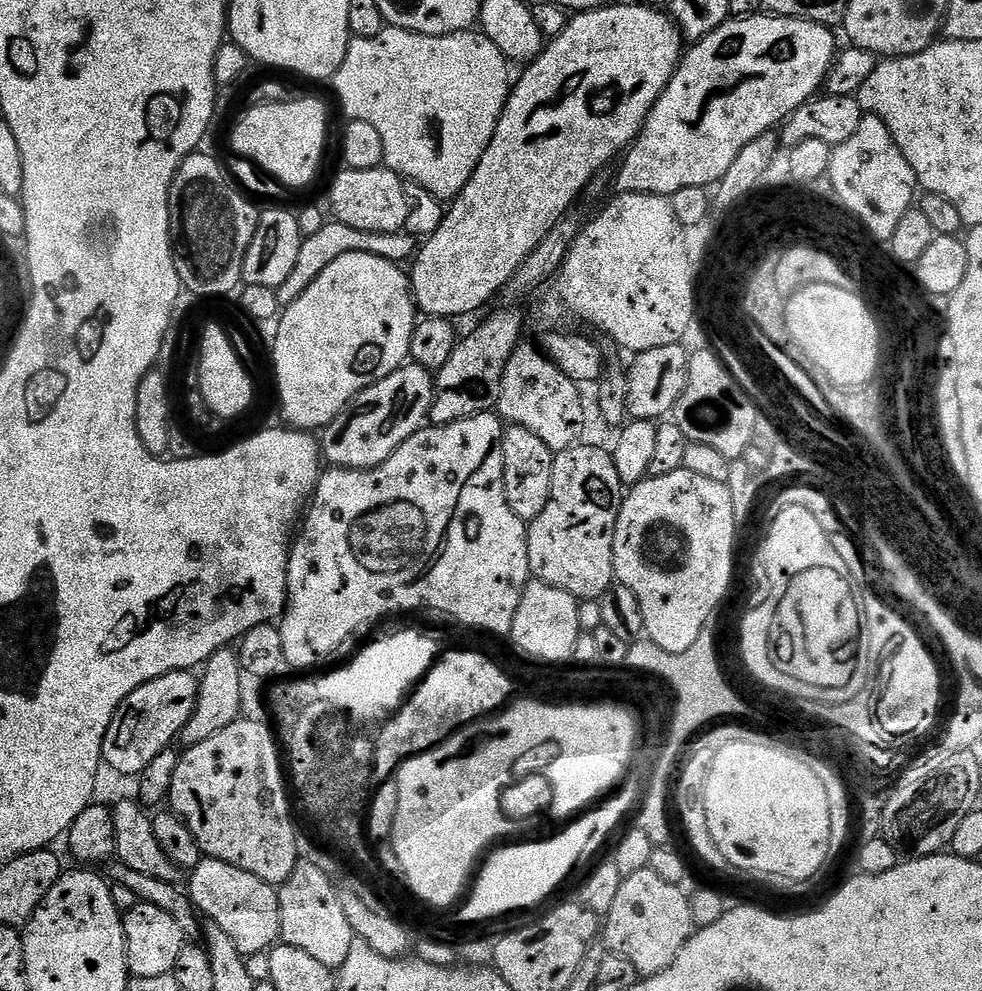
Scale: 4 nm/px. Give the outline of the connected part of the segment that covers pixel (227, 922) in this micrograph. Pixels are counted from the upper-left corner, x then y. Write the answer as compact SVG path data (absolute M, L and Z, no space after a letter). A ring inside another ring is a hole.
M204 858L201 861L201 864L192 872L192 881L186 884L186 891L192 897L192 903L205 917L208 915L208 918L211 918L217 924L221 924L232 935L233 942L245 958L259 952L269 951L280 940L279 891L262 878L258 878L238 866L228 864L224 860Z

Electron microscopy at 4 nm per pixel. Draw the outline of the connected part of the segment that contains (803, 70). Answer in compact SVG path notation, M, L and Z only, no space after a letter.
M757 14L730 18L709 36L695 41L689 47L692 49L683 53L676 73L650 110L636 143L623 155L624 165L616 174L615 191L621 196L645 192L671 198L678 190L719 185L726 170L734 166L734 158L742 154L748 143L783 125L798 106L813 99L825 87L828 71L838 55L832 32L835 31L829 25L802 18Z

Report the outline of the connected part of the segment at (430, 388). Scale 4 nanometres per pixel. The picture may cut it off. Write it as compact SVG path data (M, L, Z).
M405 362L401 368L394 370L386 378L374 382L374 386L363 388L350 405L346 418L335 426L329 427L322 436L322 456L329 465L338 468L376 468L386 462L409 440L415 432L429 423L432 415L432 403L436 398L436 382L433 373L415 362Z

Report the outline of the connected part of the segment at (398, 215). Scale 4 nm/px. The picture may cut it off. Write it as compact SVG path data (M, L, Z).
M381 166L374 170L354 170L345 167L344 172L336 176L332 184L332 212L335 219L341 220L346 226L354 226L354 230L366 230L367 232L403 232L408 227L409 198L404 193L405 181L401 173L393 172L387 166Z

